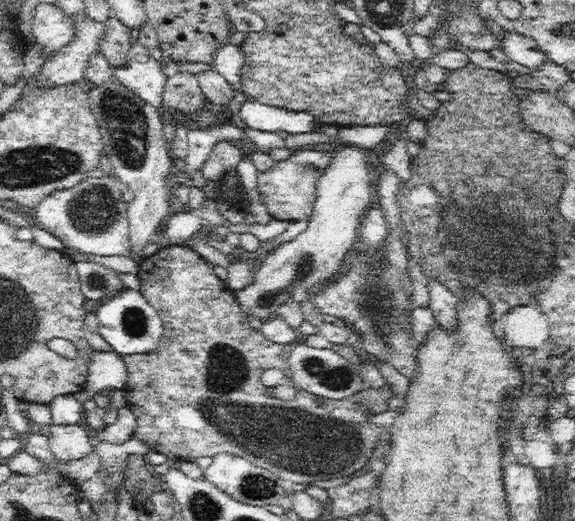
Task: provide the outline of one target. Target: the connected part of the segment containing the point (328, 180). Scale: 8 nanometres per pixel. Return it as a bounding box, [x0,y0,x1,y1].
[236,142,377,323]

